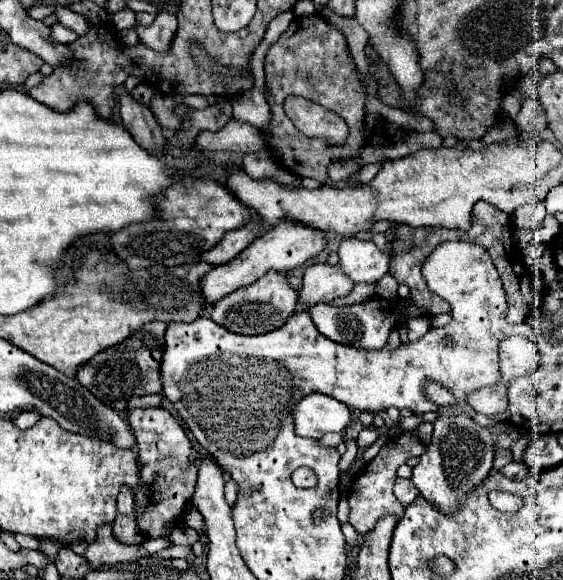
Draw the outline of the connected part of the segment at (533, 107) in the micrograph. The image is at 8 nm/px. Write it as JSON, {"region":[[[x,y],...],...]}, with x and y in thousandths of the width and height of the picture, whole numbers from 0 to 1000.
{"region":[[[931,171],[917,212],[941,233],[959,233],[970,222],[970,198],[952,171]]]}

